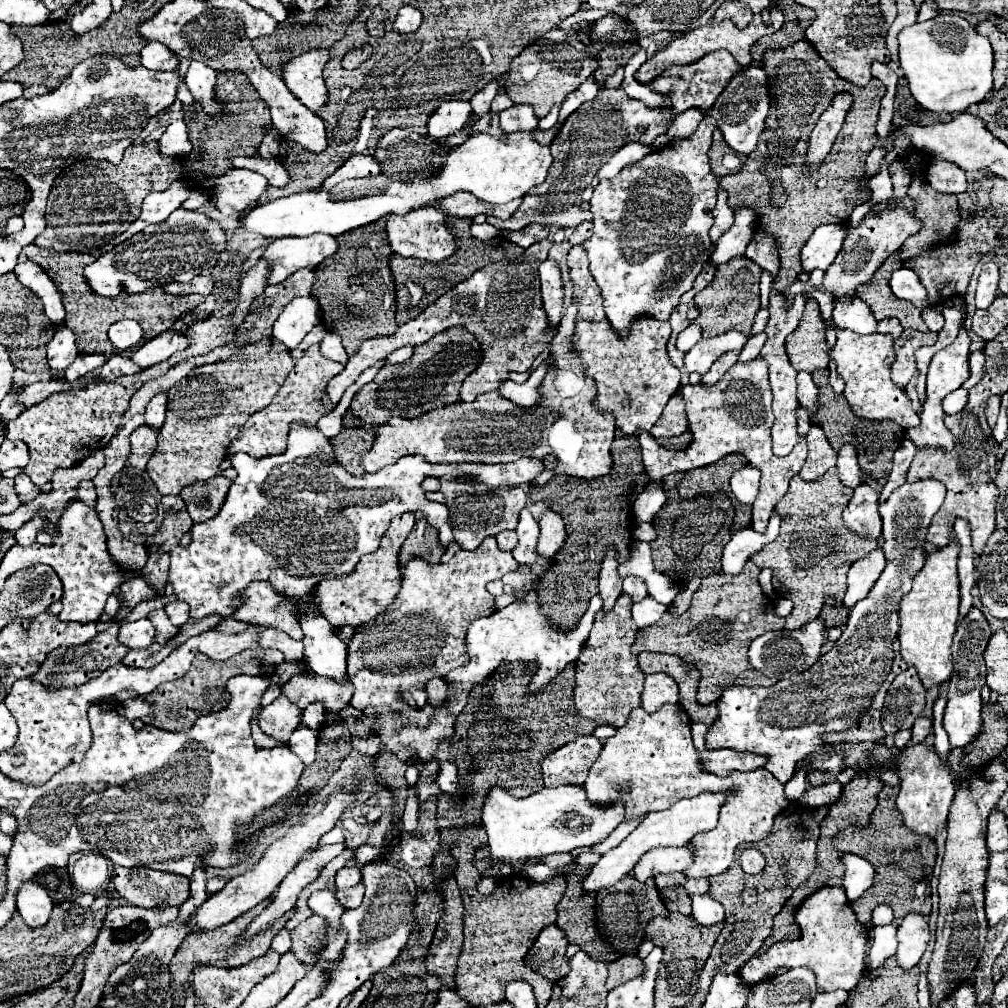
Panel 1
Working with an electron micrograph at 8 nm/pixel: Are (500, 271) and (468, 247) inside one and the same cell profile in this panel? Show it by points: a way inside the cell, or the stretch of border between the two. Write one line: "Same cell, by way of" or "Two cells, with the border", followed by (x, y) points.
Two cells, with the border (442, 296), (451, 290), (453, 286), (470, 278), (483, 266), (500, 261), (516, 261), (516, 259), (521, 257), (524, 249)

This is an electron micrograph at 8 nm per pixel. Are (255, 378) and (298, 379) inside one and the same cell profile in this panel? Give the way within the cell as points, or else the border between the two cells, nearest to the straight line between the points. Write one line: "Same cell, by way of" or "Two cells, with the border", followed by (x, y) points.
Two cells, with the border (239, 430), (255, 412), (269, 406), (277, 392), (281, 389), (281, 386), (283, 386), (283, 382), (287, 379), (289, 372), (295, 367), (296, 361)

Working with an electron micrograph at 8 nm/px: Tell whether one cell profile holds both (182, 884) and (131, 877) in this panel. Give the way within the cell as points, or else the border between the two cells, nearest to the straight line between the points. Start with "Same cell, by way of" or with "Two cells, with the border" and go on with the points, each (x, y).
Same cell, by way of (157, 880)

